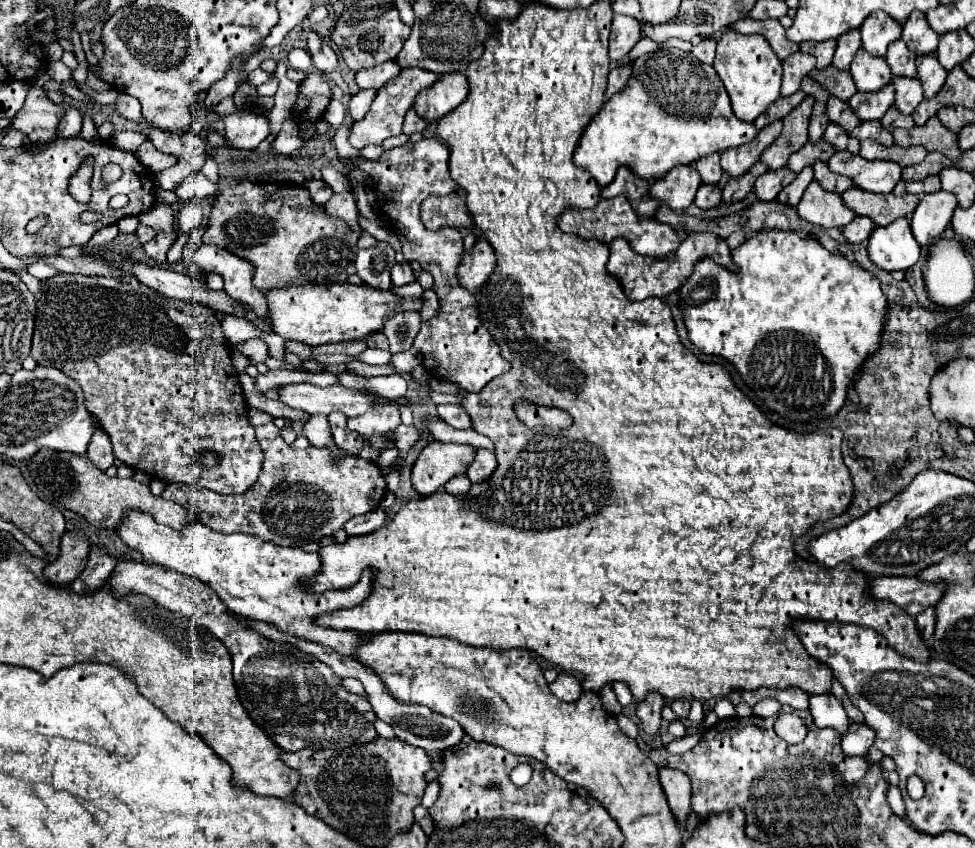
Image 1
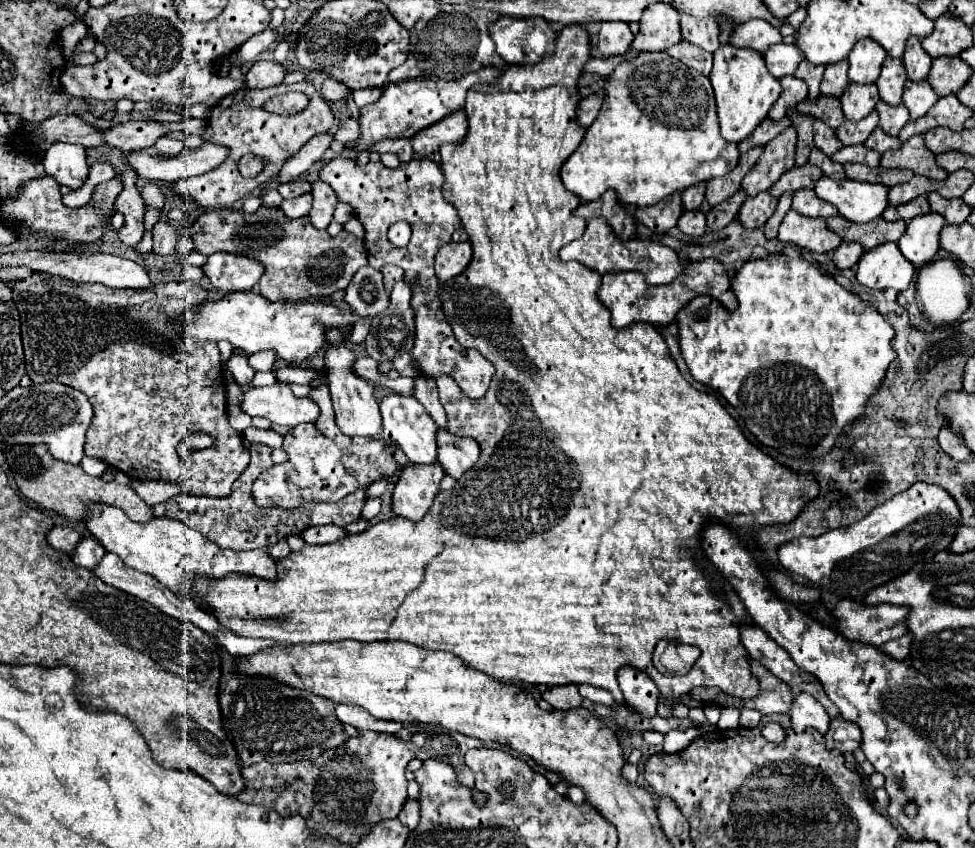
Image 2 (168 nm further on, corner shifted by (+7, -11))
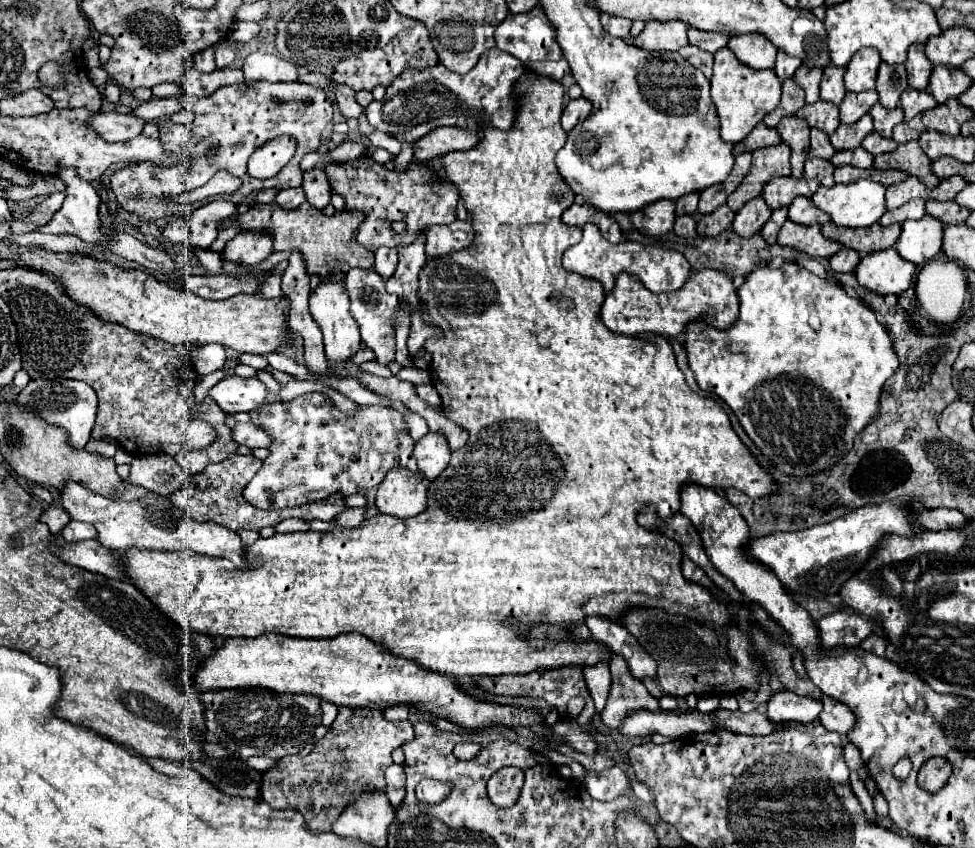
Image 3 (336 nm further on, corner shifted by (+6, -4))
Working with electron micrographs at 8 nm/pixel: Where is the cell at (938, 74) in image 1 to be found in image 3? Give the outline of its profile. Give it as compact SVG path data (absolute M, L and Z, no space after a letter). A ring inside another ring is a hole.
M904 89L900 97L900 107L904 109L904 121L910 121L918 113L924 113L932 107L936 107L936 101L928 91L916 91L916 89Z

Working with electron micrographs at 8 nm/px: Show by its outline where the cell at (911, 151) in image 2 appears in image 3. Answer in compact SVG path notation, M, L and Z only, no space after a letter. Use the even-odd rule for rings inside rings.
M908 141L904 145L898 145L898 149L892 151L892 153L874 157L874 167L876 169L898 169L898 171L906 171L908 175L918 177L928 189L934 189L940 183L940 179L932 173L930 159L920 149L918 141Z

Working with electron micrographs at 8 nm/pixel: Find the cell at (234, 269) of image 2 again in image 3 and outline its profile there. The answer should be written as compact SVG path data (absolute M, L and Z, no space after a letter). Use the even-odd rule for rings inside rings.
M240 231L222 253L222 259L244 263L244 265L256 265L262 263L272 253L272 237L264 237L264 233L244 233Z

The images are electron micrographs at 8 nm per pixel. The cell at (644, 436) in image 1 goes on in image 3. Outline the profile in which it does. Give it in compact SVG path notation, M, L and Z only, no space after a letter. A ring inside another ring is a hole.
M526 71L520 77L520 107L516 115L516 123L508 131L500 129L486 129L480 143L470 151L454 151L442 157L442 165L446 171L446 179L452 181L460 189L460 199L470 213L470 221L474 225L474 241L468 249L460 249L450 253L448 257L430 259L424 269L420 269L420 287L418 297L426 305L420 309L424 323L440 327L442 337L432 337L424 343L424 349L432 353L430 377L432 385L436 387L442 409L450 421L460 425L468 431L468 443L452 451L452 459L448 467L432 481L428 487L428 507L424 513L412 519L396 519L378 513L376 517L364 519L358 527L352 529L330 529L324 533L316 531L298 531L298 533L276 533L268 539L258 539L250 547L244 547L244 559L250 563L248 567L234 567L230 561L198 555L192 551L178 551L178 553L164 553L164 551L148 551L148 549L128 549L126 553L112 551L116 557L124 557L128 561L128 581L132 581L166 617L180 623L194 633L208 633L212 637L258 637L262 633L280 633L290 637L306 637L306 639L332 639L342 633L360 633L368 637L372 643L382 645L388 653L396 657L404 657L416 661L422 669L442 673L442 675L506 675L506 673L532 673L536 669L554 669L564 665L594 665L598 661L610 659L610 649L598 641L582 643L556 643L546 645L544 649L534 649L526 643L528 633L510 633L504 629L502 621L514 617L520 621L522 629L528 629L538 623L558 625L568 629L572 625L584 623L586 615L602 615L610 619L618 619L626 607L644 605L644 607L662 607L670 613L684 613L704 625L710 625L718 631L720 639L724 639L724 627L728 625L728 611L722 603L718 603L708 589L698 583L686 581L680 569L682 555L678 553L678 543L664 537L658 531L648 531L636 523L638 511L644 505L656 505L660 517L670 517L680 509L680 487L686 481L712 487L712 489L726 489L734 487L744 491L748 497L766 497L776 491L774 479L758 465L758 461L750 455L744 443L734 433L728 415L724 409L710 397L700 397L694 393L686 381L684 373L676 365L674 351L664 337L646 333L638 337L630 335L616 335L610 333L608 327L600 319L600 307L604 303L604 289L600 283L578 277L576 273L568 273L562 267L562 255L568 247L576 245L582 239L582 229L564 225L560 215L574 203L574 193L560 177L556 169L556 153L566 143L566 131L560 127L562 115L562 99L564 87L558 81L548 77L538 77L532 71Z

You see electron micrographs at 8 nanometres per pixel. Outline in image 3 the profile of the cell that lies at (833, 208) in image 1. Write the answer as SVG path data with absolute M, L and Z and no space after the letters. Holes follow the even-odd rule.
M786 221L778 233L778 245L792 247L800 253L808 253L810 257L832 257L842 249L840 243L826 239L820 233L820 227L804 227L792 221Z

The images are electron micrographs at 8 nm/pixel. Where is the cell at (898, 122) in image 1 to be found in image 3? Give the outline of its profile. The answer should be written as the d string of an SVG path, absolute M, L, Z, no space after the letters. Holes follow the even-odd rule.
M868 133L866 137L864 137L864 141L862 141L862 147L870 153L870 155L884 155L884 153L890 153L892 149L896 149L898 147L898 143L894 141L894 139L884 139L884 137L880 137L878 133Z

